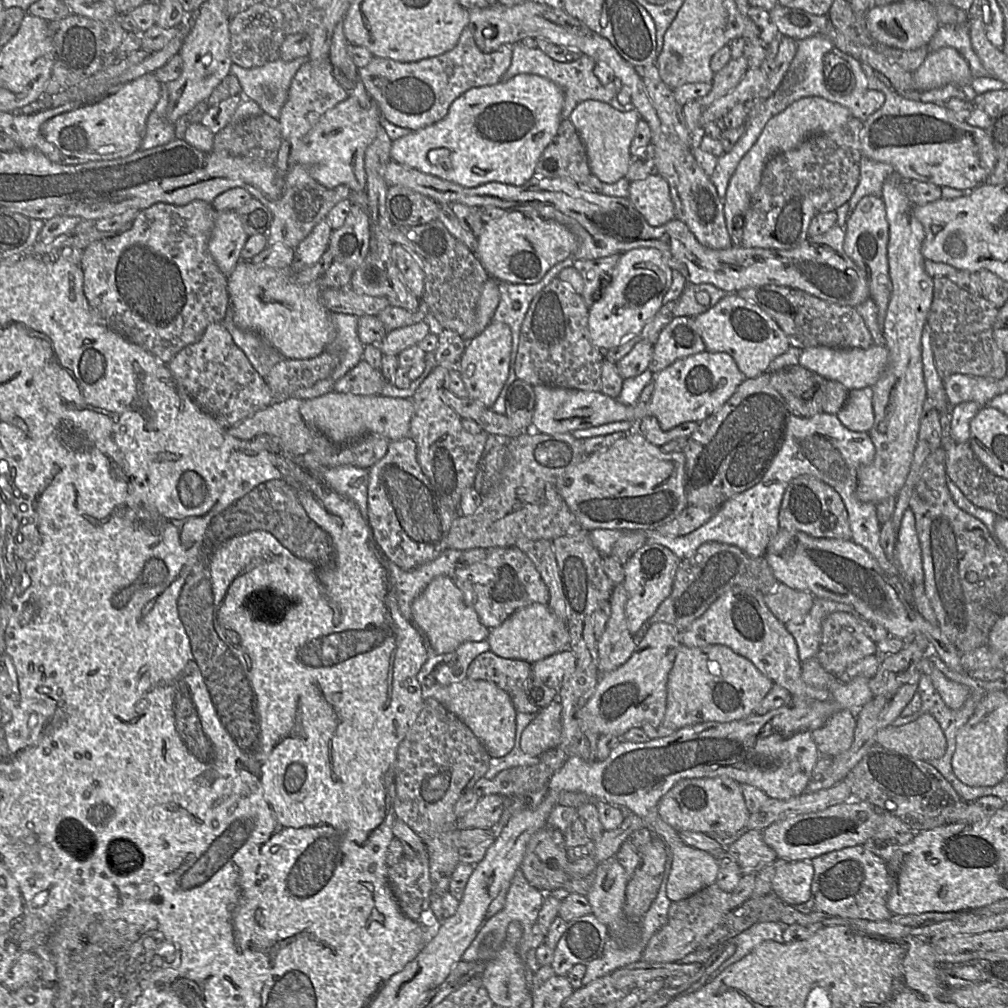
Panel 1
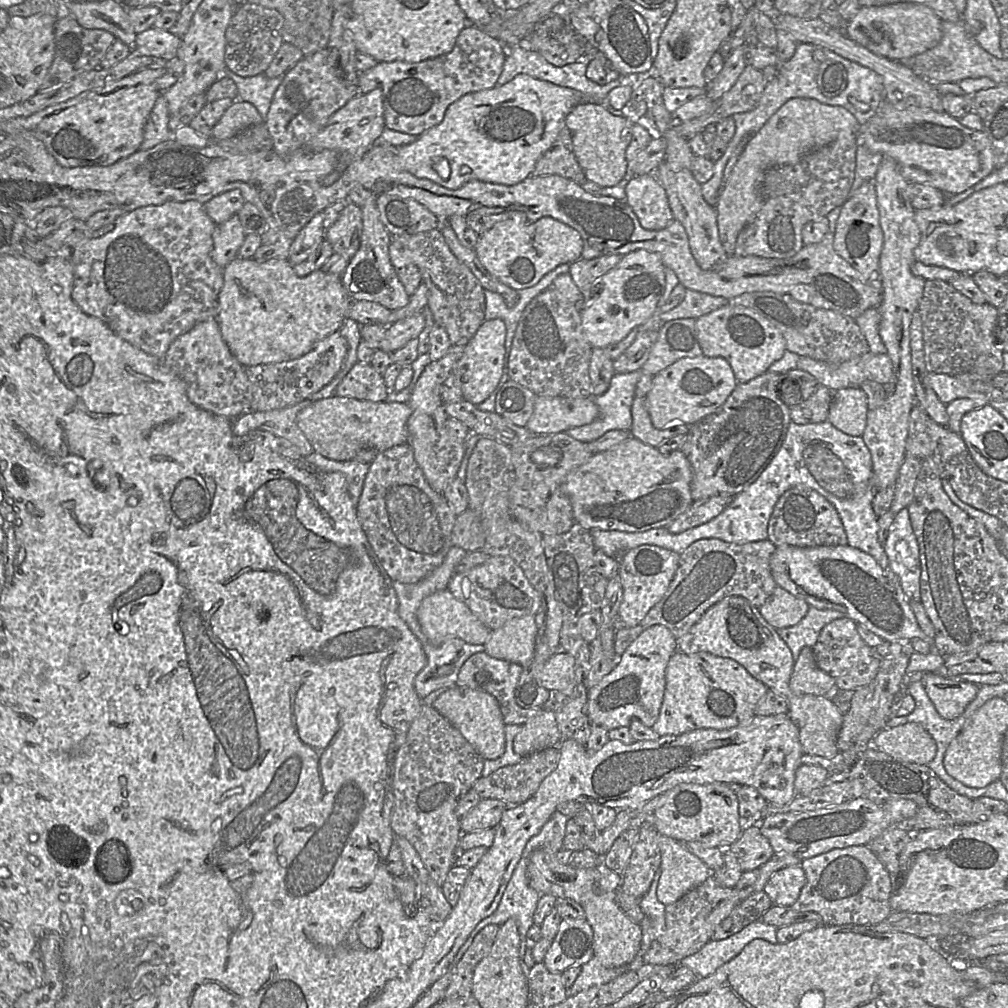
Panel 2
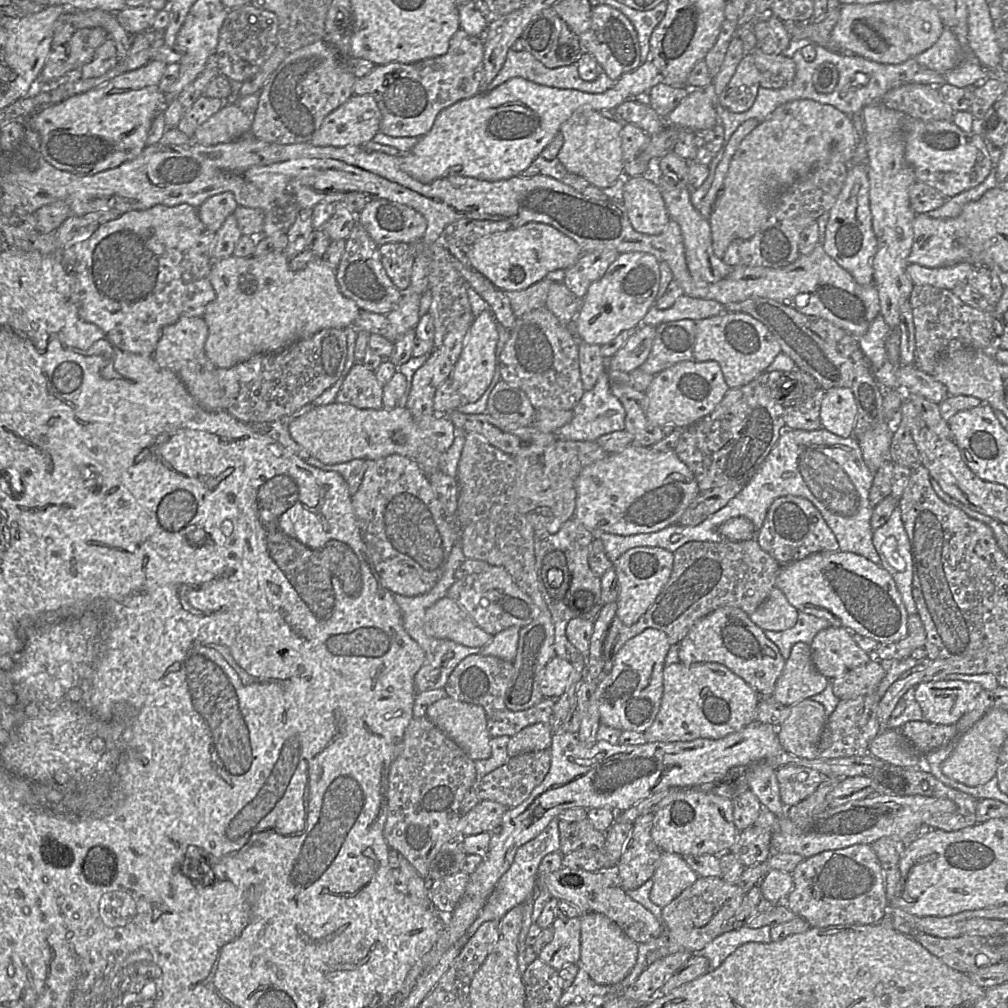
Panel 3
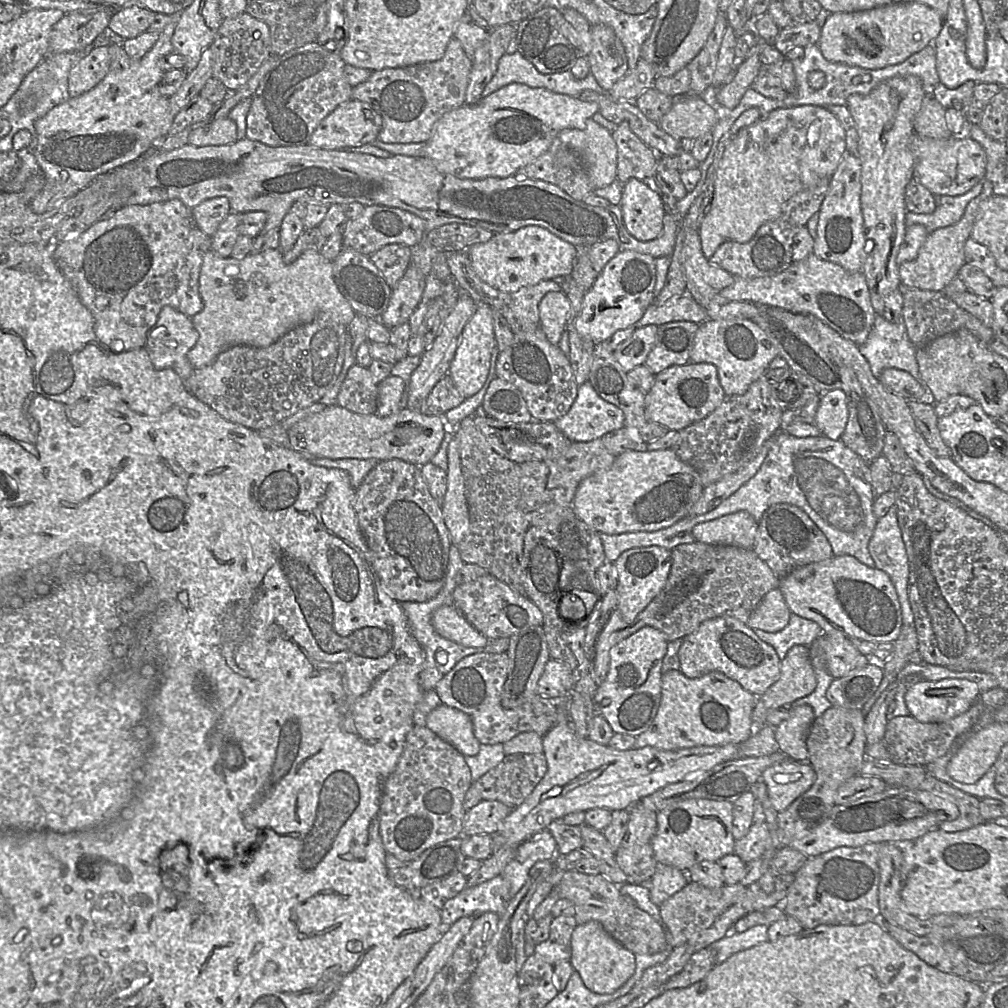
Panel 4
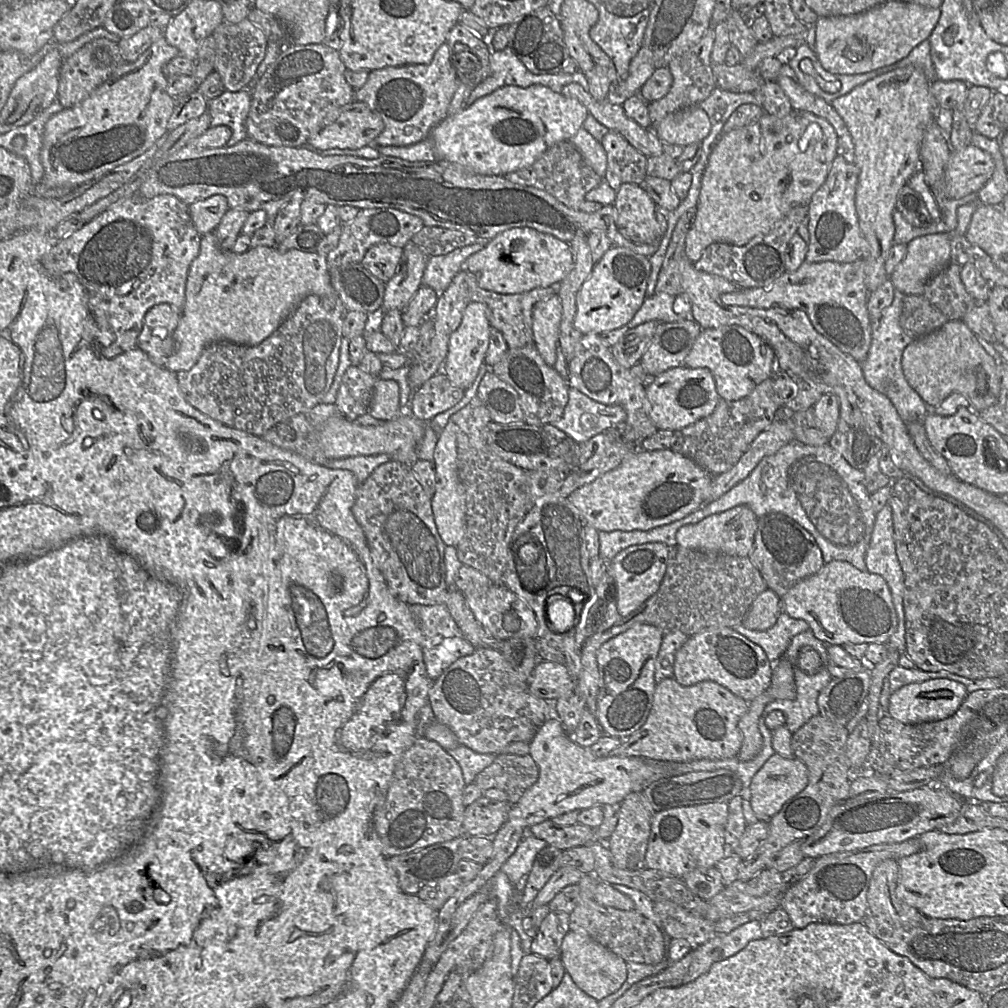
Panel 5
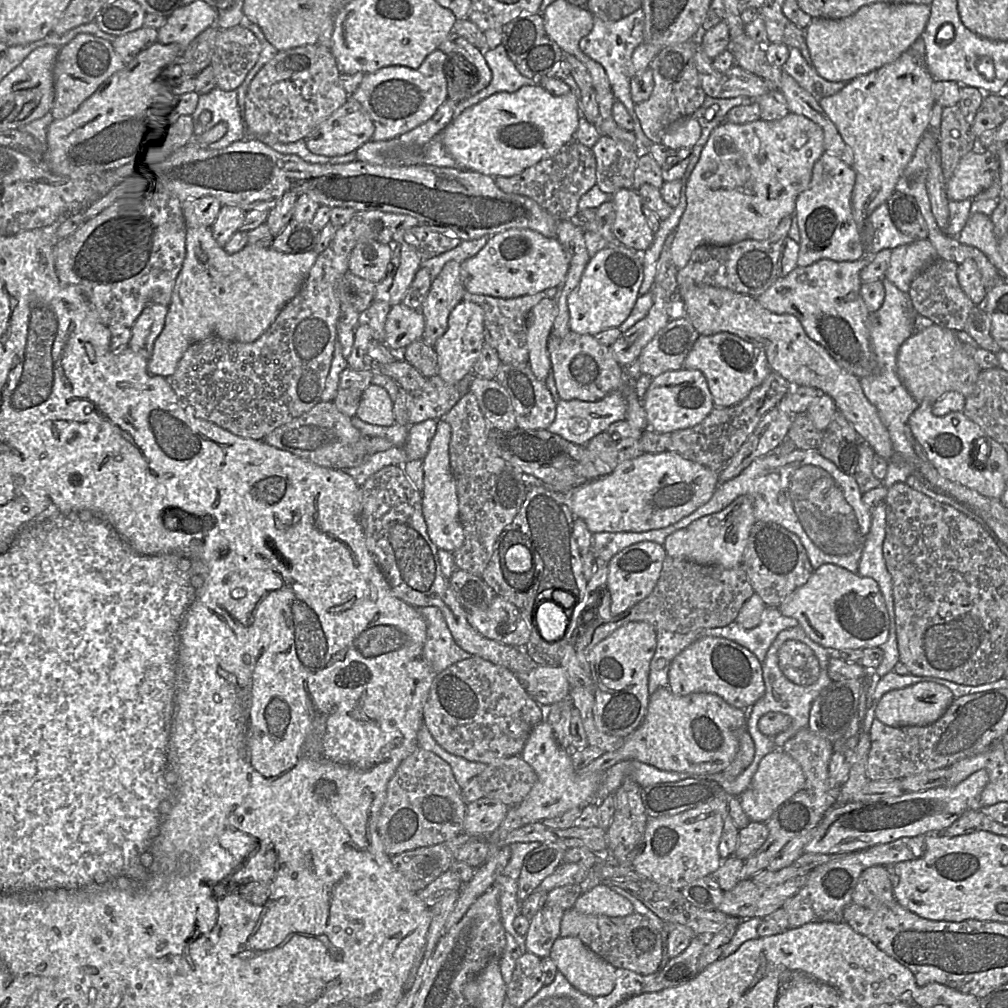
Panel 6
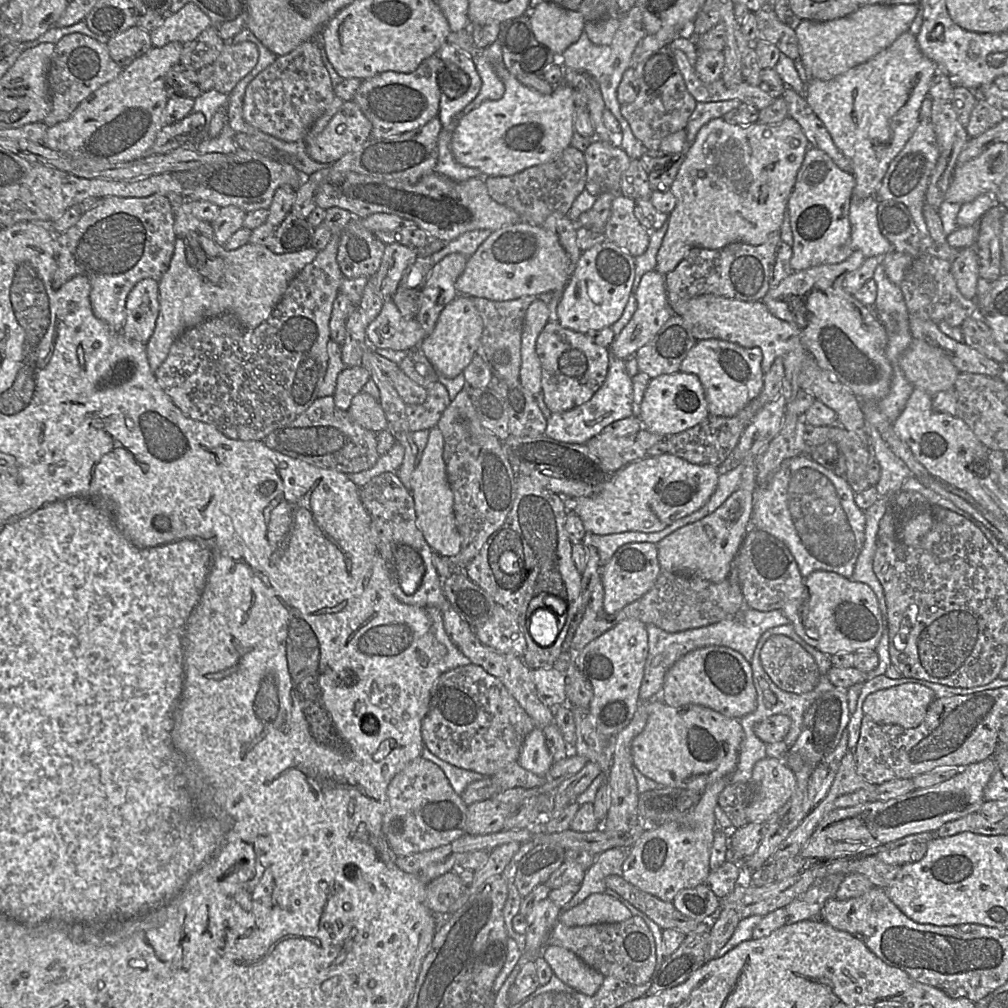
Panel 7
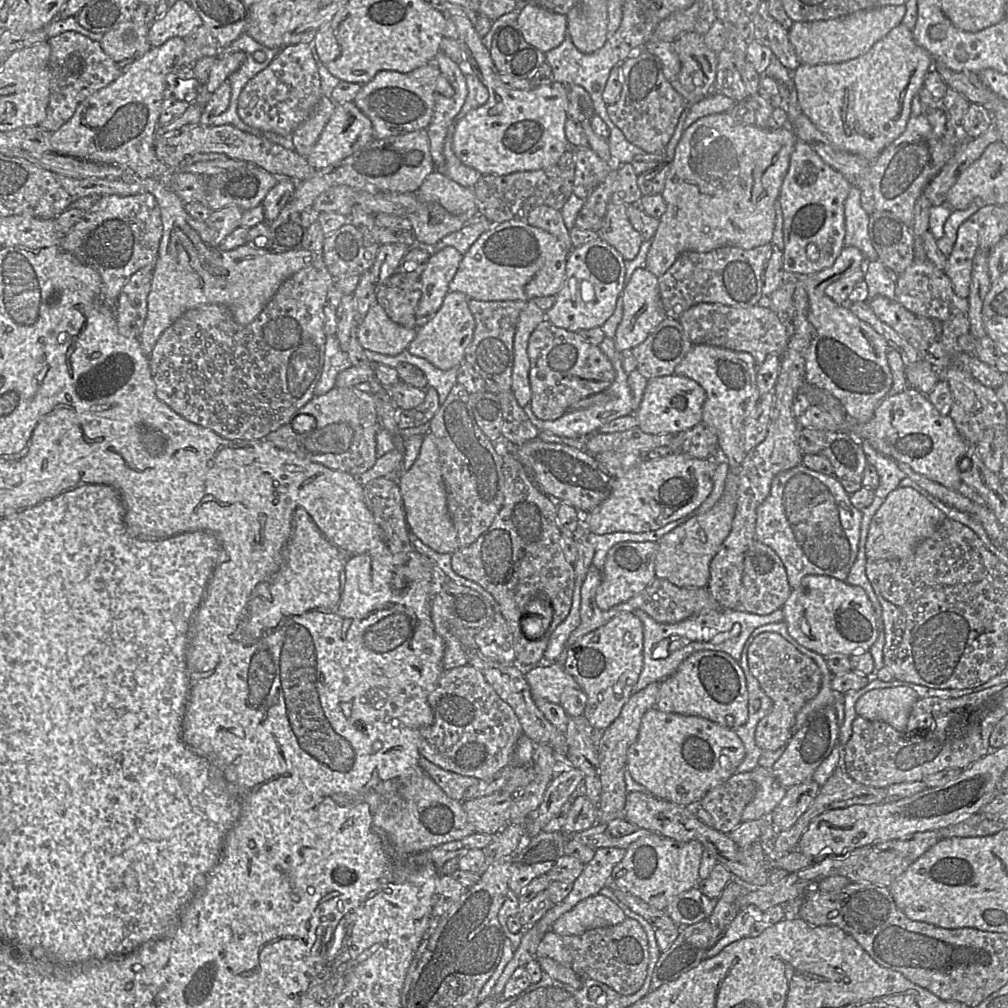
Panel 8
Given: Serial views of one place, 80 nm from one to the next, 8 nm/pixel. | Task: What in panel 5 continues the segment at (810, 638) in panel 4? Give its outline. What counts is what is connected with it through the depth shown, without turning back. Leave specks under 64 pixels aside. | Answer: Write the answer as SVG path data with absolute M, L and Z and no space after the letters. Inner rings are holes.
M781 612L776 623L768 630L755 631L742 625L732 627L736 632L760 646L769 661L776 663L787 650L794 636L809 630L807 622Z

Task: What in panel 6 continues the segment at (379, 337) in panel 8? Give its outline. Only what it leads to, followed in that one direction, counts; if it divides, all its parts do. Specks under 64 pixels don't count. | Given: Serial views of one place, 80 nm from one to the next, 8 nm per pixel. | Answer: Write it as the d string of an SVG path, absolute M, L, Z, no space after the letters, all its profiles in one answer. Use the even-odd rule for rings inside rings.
M403 303L390 307L385 322L385 335L381 343L390 349L405 349L422 338L425 319L420 310L411 309Z

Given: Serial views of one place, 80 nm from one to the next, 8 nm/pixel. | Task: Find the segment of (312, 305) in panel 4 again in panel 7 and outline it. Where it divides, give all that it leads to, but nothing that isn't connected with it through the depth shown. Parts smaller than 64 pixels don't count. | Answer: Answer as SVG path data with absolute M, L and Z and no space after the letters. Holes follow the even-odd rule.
M169 193L167 197L174 214L175 249L169 268L158 282L159 315L146 344L153 373L165 361L175 340L208 318L232 313L243 327L258 327L271 315L293 278L319 253L309 248L276 254L265 246L252 243L228 251L216 242L211 224L188 211L184 197L176 193Z

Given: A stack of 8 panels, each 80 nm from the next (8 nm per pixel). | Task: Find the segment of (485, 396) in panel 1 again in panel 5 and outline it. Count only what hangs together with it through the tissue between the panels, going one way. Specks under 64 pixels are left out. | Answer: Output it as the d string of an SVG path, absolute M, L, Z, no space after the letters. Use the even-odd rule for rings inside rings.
M471 302L463 312L459 327L450 336L448 352L441 372L448 377L453 385L461 389L465 390L472 385L484 363L490 338L488 318L489 310L484 303Z

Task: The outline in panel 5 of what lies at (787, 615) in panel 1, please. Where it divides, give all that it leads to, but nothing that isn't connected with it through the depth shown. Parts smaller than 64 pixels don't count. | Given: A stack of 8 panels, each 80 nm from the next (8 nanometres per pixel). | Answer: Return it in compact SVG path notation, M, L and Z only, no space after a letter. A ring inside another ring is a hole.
M766 589L752 602L742 620L742 626L755 631L770 629L782 612L781 605L781 598L772 590Z

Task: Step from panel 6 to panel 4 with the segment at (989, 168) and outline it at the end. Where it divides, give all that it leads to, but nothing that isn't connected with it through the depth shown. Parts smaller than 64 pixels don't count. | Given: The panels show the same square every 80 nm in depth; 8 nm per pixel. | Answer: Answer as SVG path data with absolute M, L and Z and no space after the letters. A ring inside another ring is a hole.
M914 132L911 150L916 163L913 178L936 197L959 196L971 190L985 178L987 156L983 147L963 134L948 139L921 138Z

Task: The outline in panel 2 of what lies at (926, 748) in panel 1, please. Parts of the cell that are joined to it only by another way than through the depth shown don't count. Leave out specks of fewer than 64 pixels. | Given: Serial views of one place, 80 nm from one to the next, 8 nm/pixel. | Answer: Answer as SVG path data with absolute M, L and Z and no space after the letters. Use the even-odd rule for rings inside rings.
M917 722L882 729L872 739L872 746L899 761L919 765L928 765L937 751L935 740Z

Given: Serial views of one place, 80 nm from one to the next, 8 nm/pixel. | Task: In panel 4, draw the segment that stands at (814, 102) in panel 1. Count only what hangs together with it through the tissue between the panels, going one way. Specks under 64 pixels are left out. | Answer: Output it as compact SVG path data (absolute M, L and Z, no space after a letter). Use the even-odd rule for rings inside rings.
M799 105L787 108L778 108L768 114L763 114L756 123L740 129L729 141L723 155L719 161L714 174L714 194L711 201L710 209L701 222L698 233L700 236L703 254L709 259L717 248L726 241L736 241L739 243L749 242L758 229L768 221L777 218L782 212L783 206L796 193L811 188L818 184L823 178L831 178L837 169L840 161L847 153L845 130L839 120L826 107L816 105Z

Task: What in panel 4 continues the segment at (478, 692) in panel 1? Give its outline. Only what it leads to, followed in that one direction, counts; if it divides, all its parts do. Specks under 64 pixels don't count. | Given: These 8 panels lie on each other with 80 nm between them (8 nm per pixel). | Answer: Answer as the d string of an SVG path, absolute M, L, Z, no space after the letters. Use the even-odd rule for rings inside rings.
M441 703L428 714L425 726L441 739L454 746L463 756L475 756L480 750L481 744L474 736L470 717L458 709Z

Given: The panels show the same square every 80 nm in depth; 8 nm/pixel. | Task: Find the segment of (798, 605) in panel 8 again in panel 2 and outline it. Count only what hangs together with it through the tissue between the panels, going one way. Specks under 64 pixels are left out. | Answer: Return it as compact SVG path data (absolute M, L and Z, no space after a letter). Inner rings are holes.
M847 544L809 548L778 546L770 558L770 570L778 587L803 599L810 607L844 613L884 641L908 642L914 638L926 641L927 636L919 627L896 575L857 548Z

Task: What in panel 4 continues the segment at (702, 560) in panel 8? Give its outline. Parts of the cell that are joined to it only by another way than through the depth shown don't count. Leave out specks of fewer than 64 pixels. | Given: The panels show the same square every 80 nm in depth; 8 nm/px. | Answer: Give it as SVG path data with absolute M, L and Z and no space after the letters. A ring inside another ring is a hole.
M746 511L727 514L697 524L692 529L695 542L752 549L758 522Z

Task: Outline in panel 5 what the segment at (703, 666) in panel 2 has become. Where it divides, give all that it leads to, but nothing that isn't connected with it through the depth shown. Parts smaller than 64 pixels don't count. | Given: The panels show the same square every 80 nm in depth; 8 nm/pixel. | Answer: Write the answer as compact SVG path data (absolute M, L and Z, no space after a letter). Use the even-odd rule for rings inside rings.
M673 677L666 678L656 685L654 695L653 695L652 707L644 725L635 733L633 733L631 736L627 738L619 738L623 741L623 743L619 747L611 751L608 754L608 756L640 757L640 758L643 758L644 760L655 760L655 761L663 761L663 762L677 762L677 763L688 763L691 761L703 760L703 759L717 760L717 759L727 759L727 758L737 757L737 754L742 744L742 734L740 729L738 728L738 723L742 718L742 716L746 713L747 708L748 708L747 701L736 696L730 690L728 690L727 688L721 686L716 682L702 681L695 685L682 686Z

